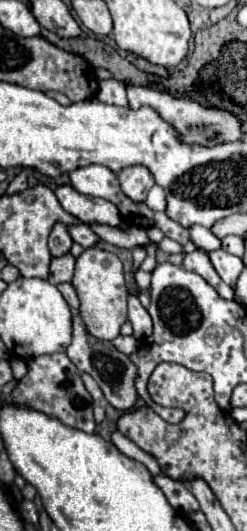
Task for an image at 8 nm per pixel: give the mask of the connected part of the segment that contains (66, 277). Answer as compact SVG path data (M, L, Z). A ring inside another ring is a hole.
M70 253L62 255L62 257L52 257L50 263L50 283L58 285L64 281L72 281L72 273L74 273L74 257Z

